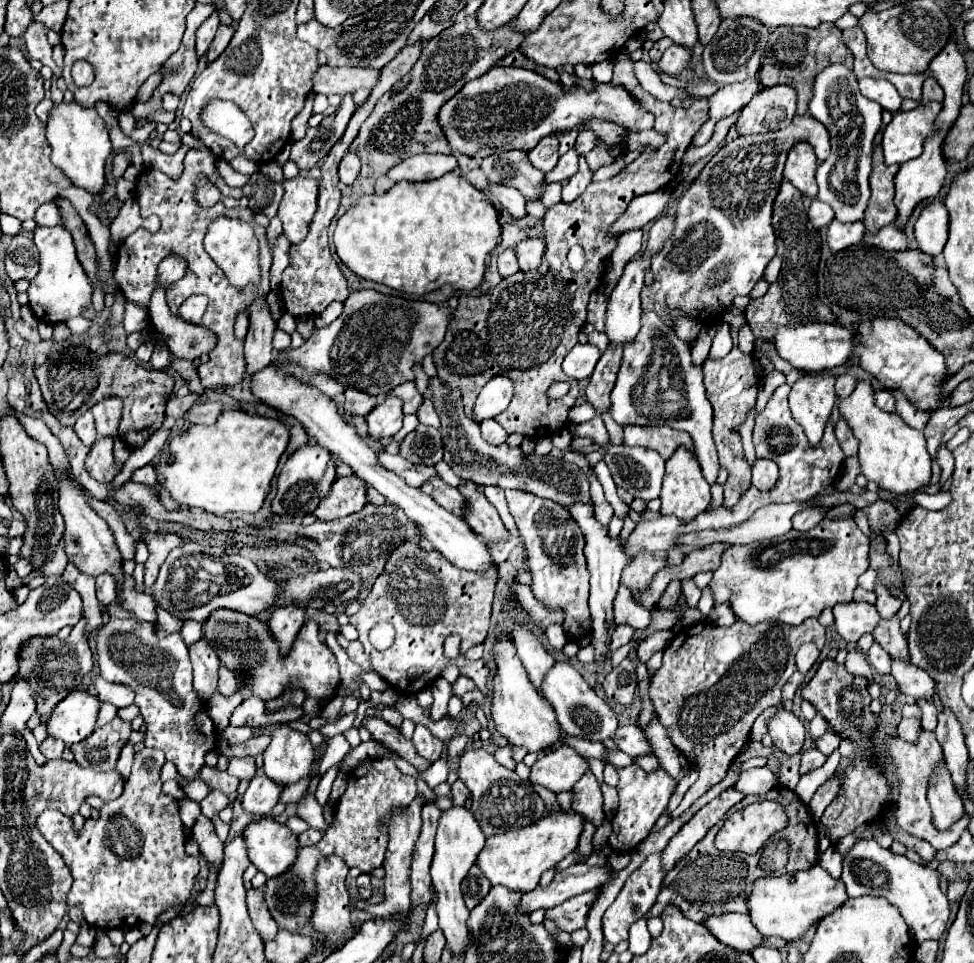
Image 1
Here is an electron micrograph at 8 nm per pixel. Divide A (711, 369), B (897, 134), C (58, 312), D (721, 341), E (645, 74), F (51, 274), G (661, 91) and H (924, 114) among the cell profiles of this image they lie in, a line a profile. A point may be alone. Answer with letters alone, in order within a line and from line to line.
A
B H
C F
D
E G

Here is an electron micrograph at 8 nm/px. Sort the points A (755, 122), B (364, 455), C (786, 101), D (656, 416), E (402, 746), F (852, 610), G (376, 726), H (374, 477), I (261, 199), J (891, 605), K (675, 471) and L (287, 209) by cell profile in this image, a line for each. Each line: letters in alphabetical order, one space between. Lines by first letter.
A C
B H
D
E G
F
I
J
K
L

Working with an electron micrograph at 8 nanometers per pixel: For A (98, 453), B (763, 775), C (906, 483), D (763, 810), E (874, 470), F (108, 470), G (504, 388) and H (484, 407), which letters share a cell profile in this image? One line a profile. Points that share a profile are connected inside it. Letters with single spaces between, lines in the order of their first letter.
A F
B
C E
D
G H

